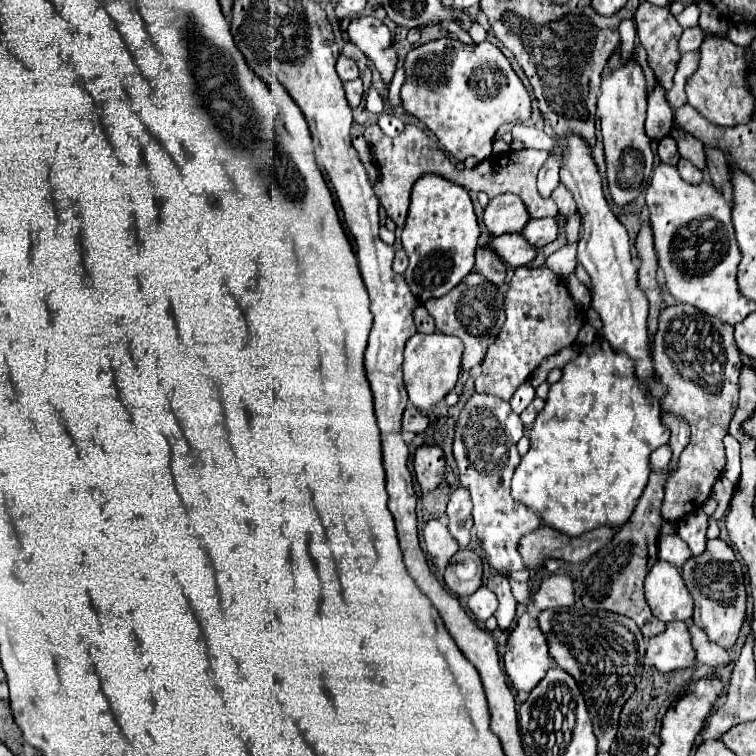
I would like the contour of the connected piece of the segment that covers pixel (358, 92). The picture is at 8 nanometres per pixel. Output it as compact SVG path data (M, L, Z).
M356 78L352 82L344 82L344 90L346 90L346 98L348 98L348 104L352 108L356 108L362 100L362 80Z

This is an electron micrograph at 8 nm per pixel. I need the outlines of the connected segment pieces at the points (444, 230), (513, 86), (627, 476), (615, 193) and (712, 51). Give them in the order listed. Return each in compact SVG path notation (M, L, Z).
M436 174L422 176L412 188L412 202L402 230L402 248L410 264L404 272L410 292L424 304L430 298L448 294L474 270L474 250L478 246L478 220L466 188Z
M440 38L410 50L404 66L404 112L422 120L456 160L474 156L480 162L488 158L492 154L494 136L502 124L530 118L532 108L528 92L506 56L490 42L466 46L454 38Z
M596 338L590 346L584 346L580 350L580 354L578 354L576 360L572 360L572 362L568 362L564 366L562 378L556 384L550 386L550 392L548 392L548 398L546 398L546 406L542 408L542 412L538 414L538 418L534 420L532 430L530 430L530 450L528 450L526 456L522 456L522 462L516 468L516 472L514 472L514 478L512 478L512 496L518 502L522 502L528 508L532 508L534 512L538 512L538 516L546 524L550 524L552 528L564 532L566 536L582 536L584 532L594 530L598 526L618 528L618 526L622 526L622 524L628 522L628 518L632 516L632 512L636 508L638 498L642 496L642 492L644 492L644 488L648 484L648 476L650 476L650 454L656 448L660 448L662 444L668 444L668 440L670 440L670 430L660 420L660 402L654 400L648 394L648 388L638 380L634 362L624 352L616 352L604 338Z
M618 52L608 60L608 68L612 68L612 72L602 78L602 94L598 96L600 130L604 140L604 158L606 158L610 196L616 206L626 206L634 202L642 190L648 188L652 166L654 166L650 138L644 132L646 80L642 76L642 68L632 58L624 64Z
M708 36L700 46L700 66L686 82L688 104L716 126L738 126L750 122L754 114L754 96L750 92L746 72L748 63L743 47L736 46L728 38Z

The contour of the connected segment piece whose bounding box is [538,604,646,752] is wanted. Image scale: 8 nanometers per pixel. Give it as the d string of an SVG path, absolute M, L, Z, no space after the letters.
M578 604L574 610L560 608L560 610L542 612L538 620L540 620L542 632L546 634L550 654L556 660L556 666L566 670L578 682L578 688L584 696L584 702L586 702L586 708L588 708L588 714L594 726L594 734L598 738L598 752L608 752L610 744L614 742L618 734L618 720L620 720L622 706L634 694L636 686L642 680L642 664L644 664L644 654L646 654L644 636L638 632L638 626L630 618L618 616L614 612L586 610L582 608L582 604Z

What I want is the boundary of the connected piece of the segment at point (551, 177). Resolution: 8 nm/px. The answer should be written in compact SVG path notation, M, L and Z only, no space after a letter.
M554 146L538 174L538 190L544 198L548 198L552 194L552 190L560 184L558 172L560 172L560 150L558 150L558 146Z

